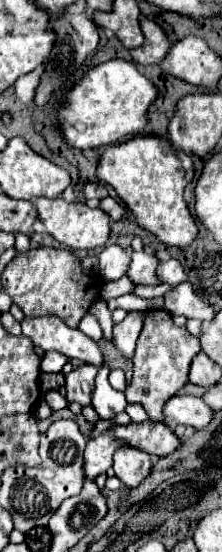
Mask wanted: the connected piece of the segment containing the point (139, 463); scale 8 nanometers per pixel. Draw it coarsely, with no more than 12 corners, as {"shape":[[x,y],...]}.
{"shape":[[120,445],[114,473],[136,487],[150,473],[150,455]]}

